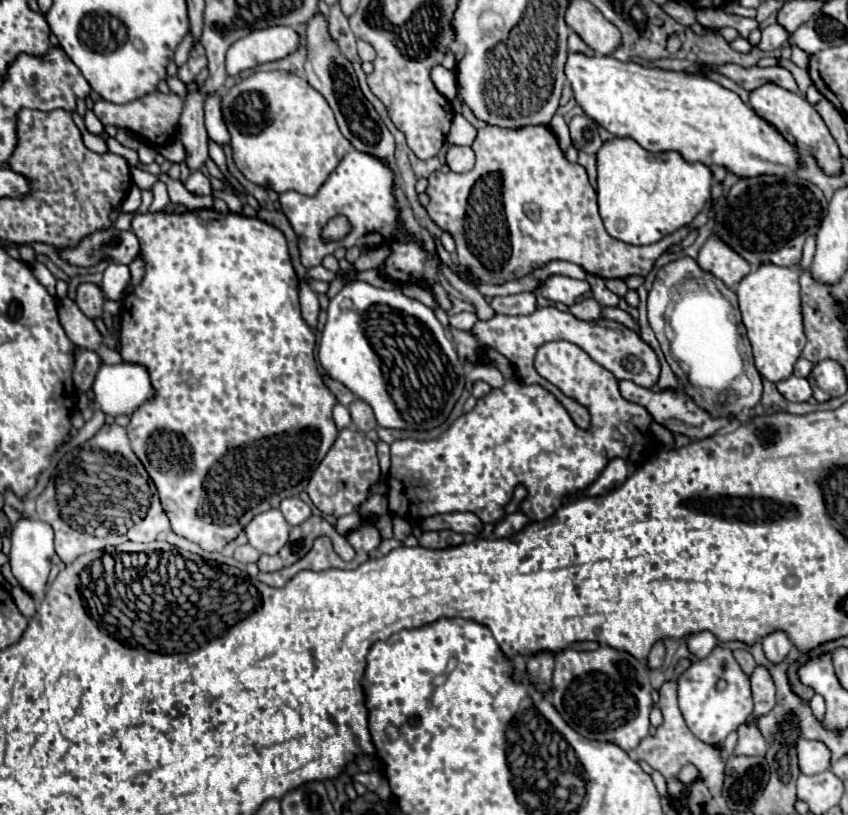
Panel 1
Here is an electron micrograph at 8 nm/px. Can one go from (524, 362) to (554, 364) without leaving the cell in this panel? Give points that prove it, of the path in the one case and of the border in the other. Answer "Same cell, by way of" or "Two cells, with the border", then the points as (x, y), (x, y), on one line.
Two cells, with the border (563, 391), (536, 371), (535, 356), (538, 349), (546, 343), (561, 340), (572, 343)

